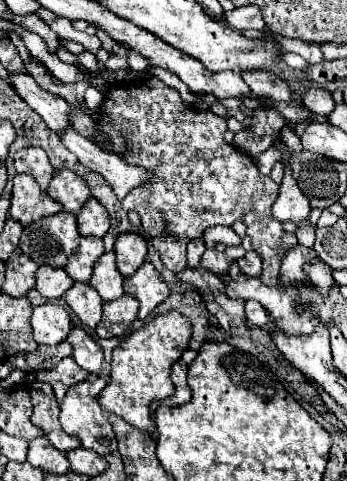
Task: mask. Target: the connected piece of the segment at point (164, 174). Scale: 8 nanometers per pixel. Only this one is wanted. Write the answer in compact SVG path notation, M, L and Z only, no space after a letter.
M146 78L142 82L132 82L126 86L112 86L106 90L106 102L102 104L102 116L98 120L98 128L110 136L112 152L122 156L128 164L142 166L154 174L148 186L130 190L130 194L121 201L126 212L136 210L140 214L140 222L144 224L144 232L150 234L154 248L160 252L160 258L164 266L172 272L180 272L186 268L186 246L190 240L200 238L206 228L224 224L232 226L236 220L242 220L248 226L248 236L252 238L254 250L262 258L262 274L258 276L266 284L280 284L278 270L280 270L280 258L288 252L296 242L294 234L286 234L282 228L282 222L274 220L270 214L272 204L278 198L278 184L262 174L254 160L234 148L232 144L226 144L224 132L226 132L226 120L208 112L198 112L194 106L186 106L178 94L178 90L166 86L158 78Z

